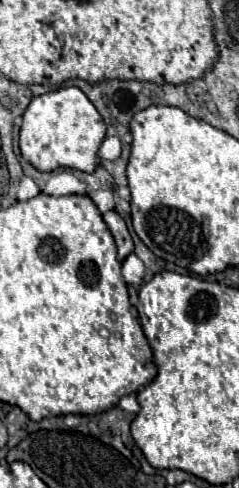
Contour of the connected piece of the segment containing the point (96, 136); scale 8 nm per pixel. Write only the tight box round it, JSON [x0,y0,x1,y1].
[19,86,105,172]

